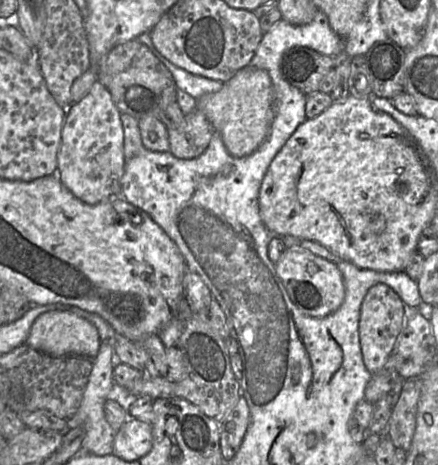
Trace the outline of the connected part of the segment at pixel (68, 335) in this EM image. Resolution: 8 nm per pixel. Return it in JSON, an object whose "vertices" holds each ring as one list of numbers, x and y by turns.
{"vertices":[[48,311,34,321,26,344,52,356,82,356,91,360,97,355,101,339,97,328,88,320,69,311]]}

